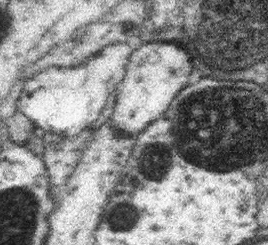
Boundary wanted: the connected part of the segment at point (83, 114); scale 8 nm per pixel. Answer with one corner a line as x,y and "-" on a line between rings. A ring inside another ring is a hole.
127,43
109,44
101,53
89,57
85,65
65,69
51,67
49,71
43,71
25,81
25,89
17,100
17,109
27,115
33,125
41,127
41,131
37,131
41,135
73,138
99,119
109,95
116,91
125,75
131,54
132,49

